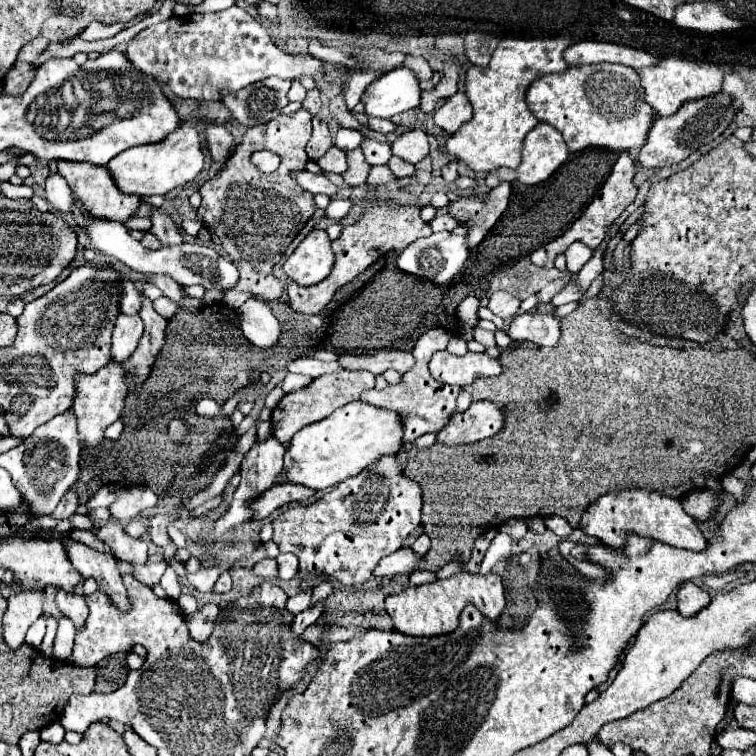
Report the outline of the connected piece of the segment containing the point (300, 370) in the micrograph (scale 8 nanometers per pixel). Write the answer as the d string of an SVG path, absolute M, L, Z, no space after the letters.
M298 358L292 360L286 366L288 372L296 372L296 374L308 374L310 378L318 378L324 374L334 374L334 372L342 372L342 364L340 362L322 362L316 358Z

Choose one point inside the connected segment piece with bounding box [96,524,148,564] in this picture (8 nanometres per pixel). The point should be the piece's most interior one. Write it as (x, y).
(126, 548)

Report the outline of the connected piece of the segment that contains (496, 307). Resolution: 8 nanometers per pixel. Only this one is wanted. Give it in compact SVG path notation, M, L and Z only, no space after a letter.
M492 292L488 308L490 308L492 314L496 314L496 316L500 316L500 318L506 320L506 318L514 318L518 314L520 300L514 298L508 292Z

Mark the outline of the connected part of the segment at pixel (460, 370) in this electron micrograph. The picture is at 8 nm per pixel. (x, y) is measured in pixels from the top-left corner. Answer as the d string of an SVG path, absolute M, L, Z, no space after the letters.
M448 350L436 352L428 368L438 382L454 384L460 388L472 384L482 376L498 376L502 372L500 362L496 358L490 358L488 354L468 352L464 356L454 356Z

